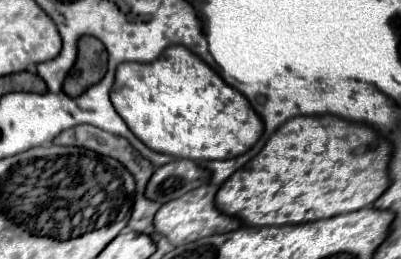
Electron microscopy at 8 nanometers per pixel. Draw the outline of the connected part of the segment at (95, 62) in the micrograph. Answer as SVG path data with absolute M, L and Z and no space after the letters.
M82 37L78 43L78 61L74 65L76 69L72 69L64 81L64 93L68 97L82 95L88 87L104 77L108 55L98 55L104 55L104 45L94 37Z

